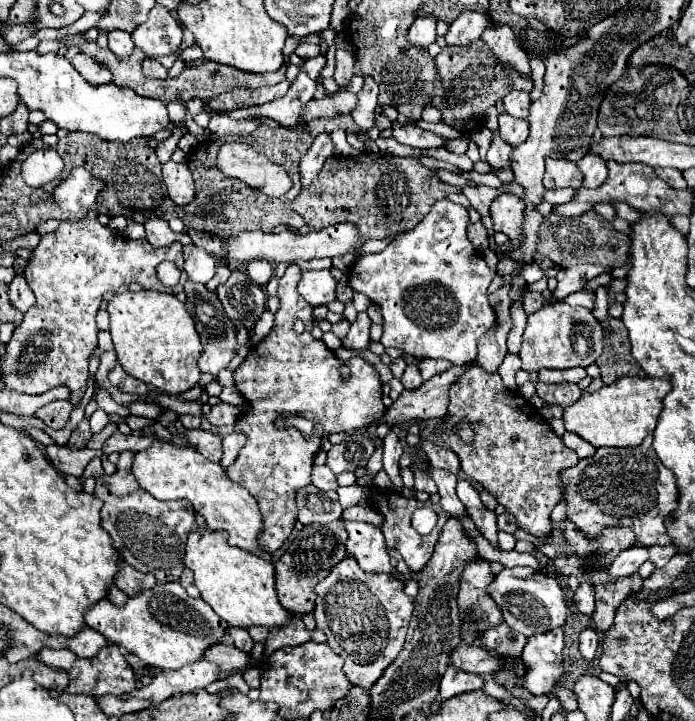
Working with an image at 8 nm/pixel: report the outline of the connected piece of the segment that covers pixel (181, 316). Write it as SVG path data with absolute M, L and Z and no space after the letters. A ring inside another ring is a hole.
M148 290L116 294L108 302L108 314L118 362L130 376L170 396L180 396L196 386L200 380L196 362L202 354L202 344L194 328L194 318L176 296Z

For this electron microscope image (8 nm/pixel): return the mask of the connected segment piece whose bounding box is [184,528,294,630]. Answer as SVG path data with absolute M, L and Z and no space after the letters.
M198 528L188 534L186 542L186 568L194 572L196 588L202 594L202 600L212 606L212 610L228 622L228 626L238 628L284 628L292 622L292 616L282 604L276 600L274 590L274 564L252 552L234 548L226 542L224 532L212 532L208 528Z

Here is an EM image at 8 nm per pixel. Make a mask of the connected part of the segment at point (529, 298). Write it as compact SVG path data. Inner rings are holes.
M526 292L524 294L524 310L526 314L534 314L542 308L542 294L540 292Z

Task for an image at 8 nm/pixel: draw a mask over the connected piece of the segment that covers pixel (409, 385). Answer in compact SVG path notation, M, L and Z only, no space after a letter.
M408 364L406 366L406 372L404 372L404 376L402 376L402 384L404 384L404 388L408 390L416 389L418 386L422 386L422 376L420 376L420 370L418 370L418 366L416 364Z

